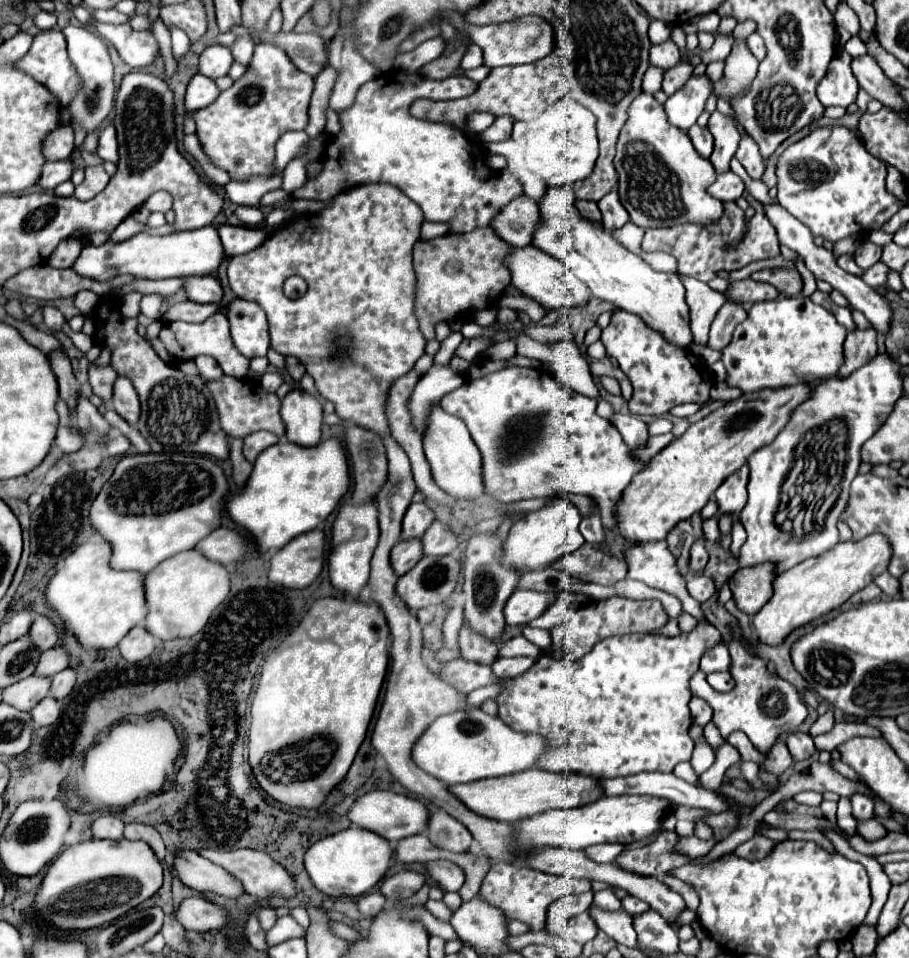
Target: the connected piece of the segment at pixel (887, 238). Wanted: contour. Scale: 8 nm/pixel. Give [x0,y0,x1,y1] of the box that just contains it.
[866,229,893,247]

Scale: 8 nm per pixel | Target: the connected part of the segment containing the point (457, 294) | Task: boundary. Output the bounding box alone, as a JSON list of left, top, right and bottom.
[416,228,510,340]

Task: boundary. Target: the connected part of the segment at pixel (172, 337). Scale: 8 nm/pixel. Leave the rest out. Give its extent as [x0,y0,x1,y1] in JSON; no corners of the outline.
[160,312,248,378]

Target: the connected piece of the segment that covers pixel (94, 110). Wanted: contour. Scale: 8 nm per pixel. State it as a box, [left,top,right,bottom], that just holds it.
[62,28,116,134]

